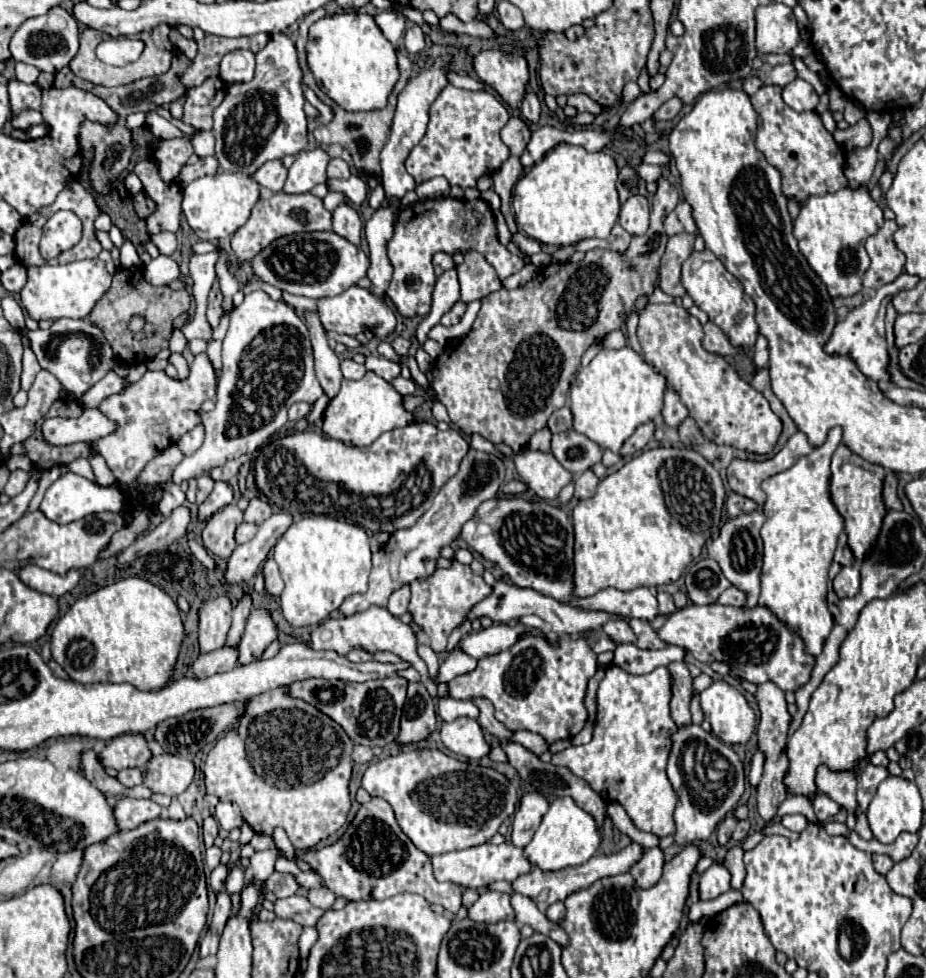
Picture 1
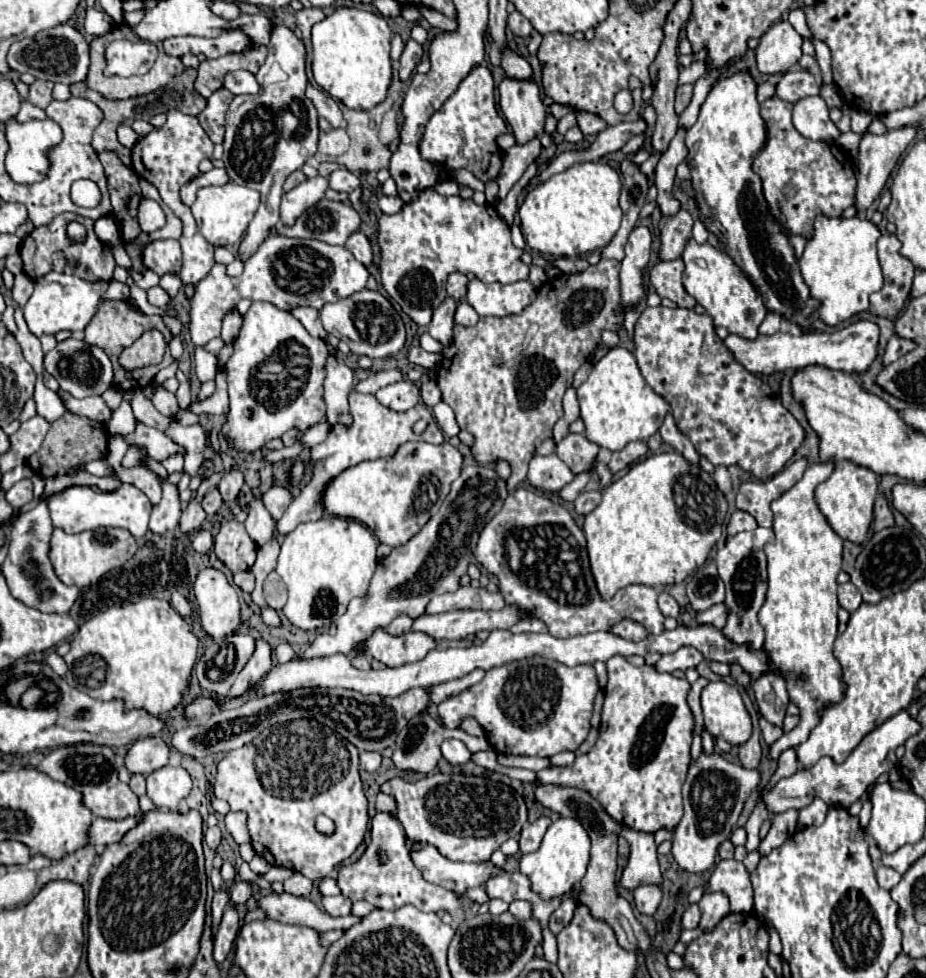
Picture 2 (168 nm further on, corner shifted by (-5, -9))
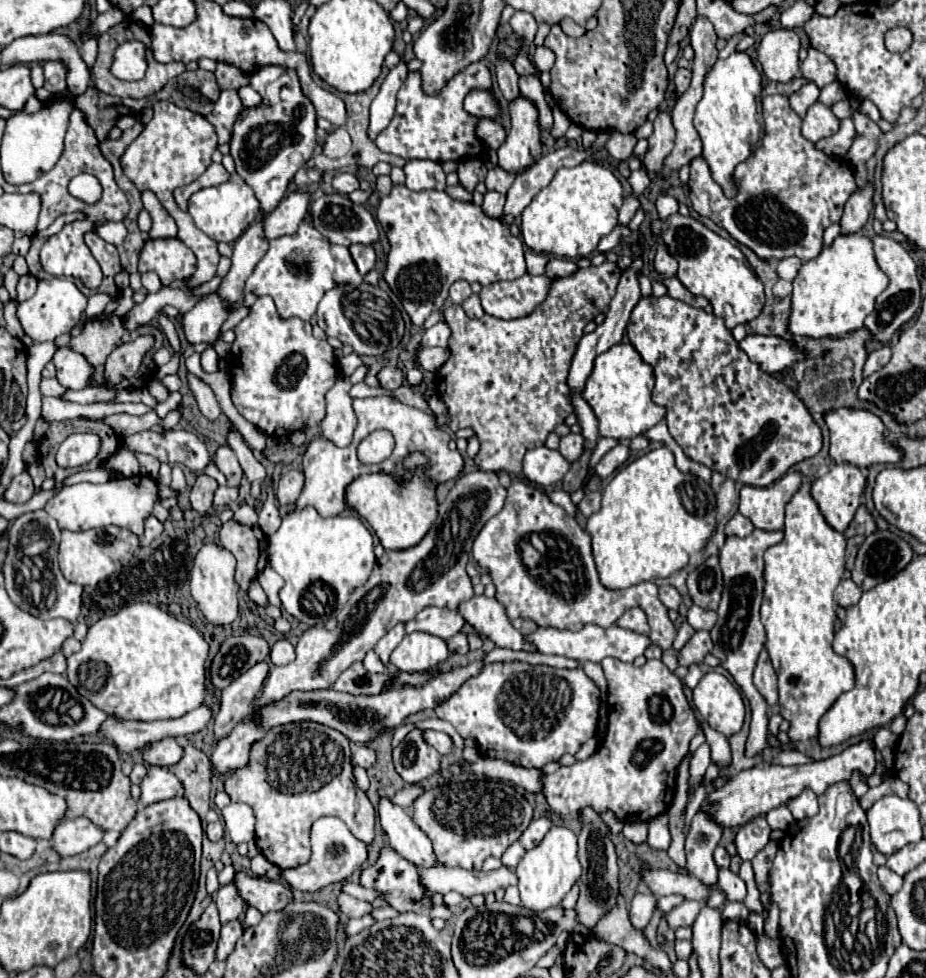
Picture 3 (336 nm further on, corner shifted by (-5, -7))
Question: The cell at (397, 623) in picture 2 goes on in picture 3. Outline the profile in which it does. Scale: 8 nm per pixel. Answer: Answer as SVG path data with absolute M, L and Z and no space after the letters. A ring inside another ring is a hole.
M398 623L398 625L394 625L380 641L378 641L378 645L376 645L376 653L378 653L378 657L382 659L382 663L388 667L388 663L390 663L390 653L394 651L394 647L400 643L404 639L404 625L402 623Z

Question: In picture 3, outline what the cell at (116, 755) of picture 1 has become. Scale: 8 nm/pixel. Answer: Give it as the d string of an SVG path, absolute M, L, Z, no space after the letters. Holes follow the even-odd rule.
M168 737L168 739L148 745L144 751L144 761L148 765L170 767L170 765L176 765L182 759L182 755L184 755L184 749L178 745L178 741Z

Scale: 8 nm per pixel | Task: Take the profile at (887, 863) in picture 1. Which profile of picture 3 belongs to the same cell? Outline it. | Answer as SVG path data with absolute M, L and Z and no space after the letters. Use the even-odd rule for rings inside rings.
M878 867L878 879L882 883L882 887L886 889L886 893L894 895L896 891L902 889L902 877L896 875L894 871L890 871L888 867Z

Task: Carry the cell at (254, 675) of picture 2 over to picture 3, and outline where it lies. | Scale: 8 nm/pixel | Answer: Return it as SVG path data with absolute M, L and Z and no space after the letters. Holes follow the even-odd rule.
M264 661L256 663L250 671L240 675L234 683L222 689L220 711L214 719L214 741L230 735L230 731L250 713L256 695L268 675L268 665Z

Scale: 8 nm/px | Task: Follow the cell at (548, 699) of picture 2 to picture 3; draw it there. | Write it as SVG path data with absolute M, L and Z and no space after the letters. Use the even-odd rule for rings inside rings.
M488 663L480 675L468 679L450 699L434 711L438 719L452 723L462 739L474 739L482 757L502 759L522 767L542 769L550 761L558 761L564 753L576 755L580 747L596 735L600 709L600 689L578 669L554 669L530 663Z

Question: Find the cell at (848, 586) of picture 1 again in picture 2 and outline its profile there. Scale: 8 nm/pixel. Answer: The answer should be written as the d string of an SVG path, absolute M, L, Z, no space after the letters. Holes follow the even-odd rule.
M848 581L848 583L842 583L838 585L838 601L840 605L846 609L846 611L856 611L858 605L862 603L862 595L858 593L858 589Z

